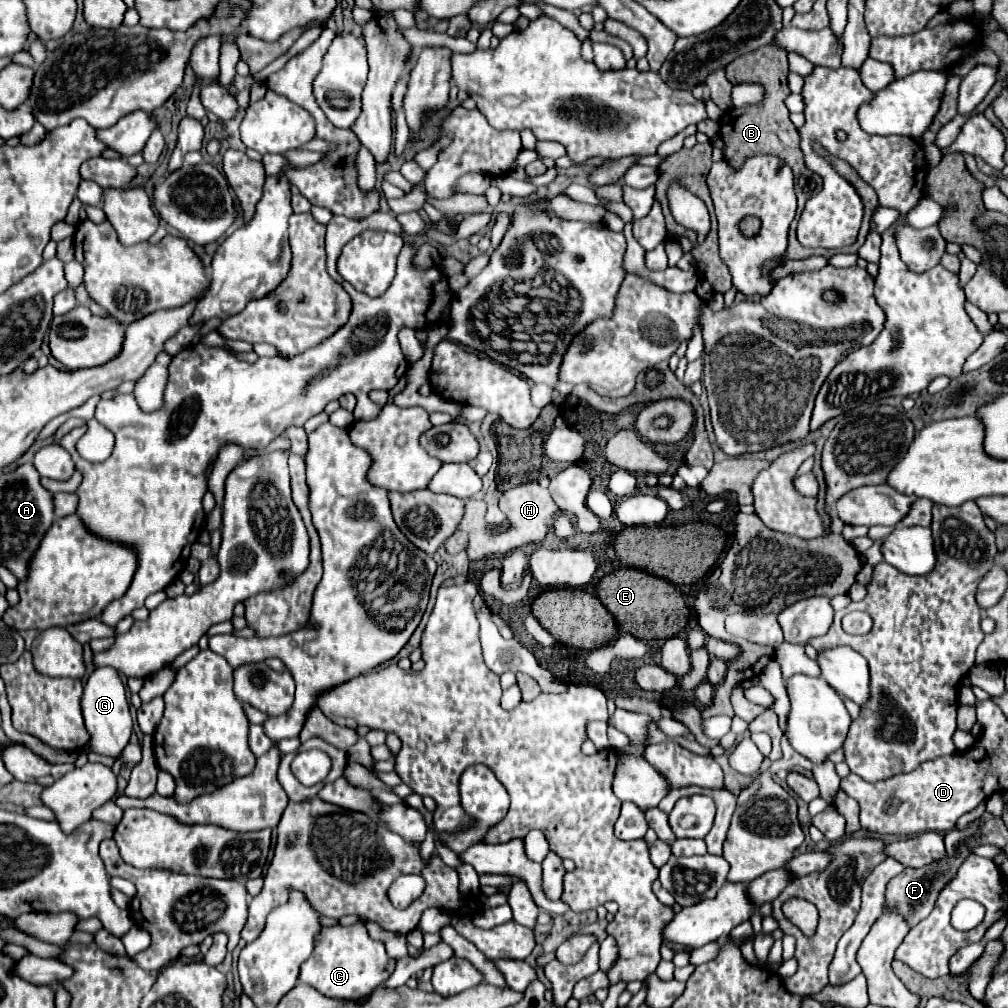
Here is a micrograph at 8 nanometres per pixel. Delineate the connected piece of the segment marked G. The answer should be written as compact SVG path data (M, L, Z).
M100 667L88 677L88 683L82 695L82 713L84 713L86 729L90 733L90 741L86 745L88 751L118 759L124 747L128 745L128 739L132 733L132 717L126 703L126 689L114 669Z

